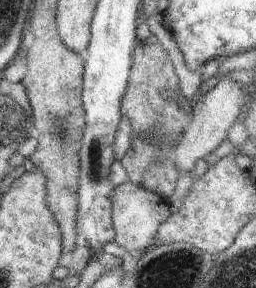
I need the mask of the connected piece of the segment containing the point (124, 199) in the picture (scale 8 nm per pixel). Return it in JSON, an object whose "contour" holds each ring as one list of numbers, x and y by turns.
{"contour":[[126,182,113,189,112,219,116,234,114,241,126,251,139,255,145,252,147,247,157,246,158,228,170,215,167,198,151,192,141,184]]}

